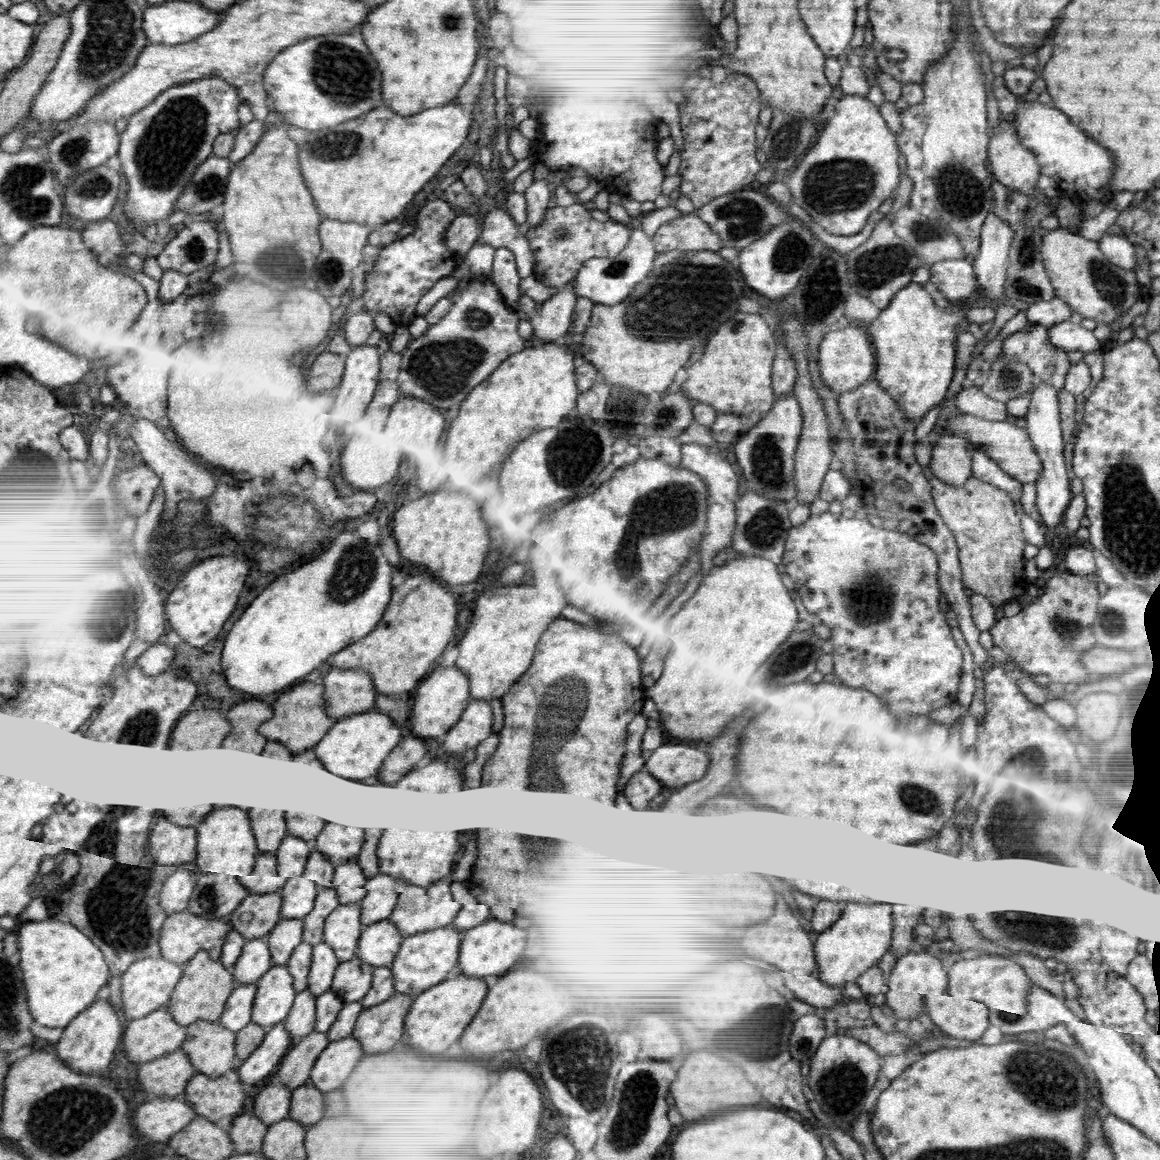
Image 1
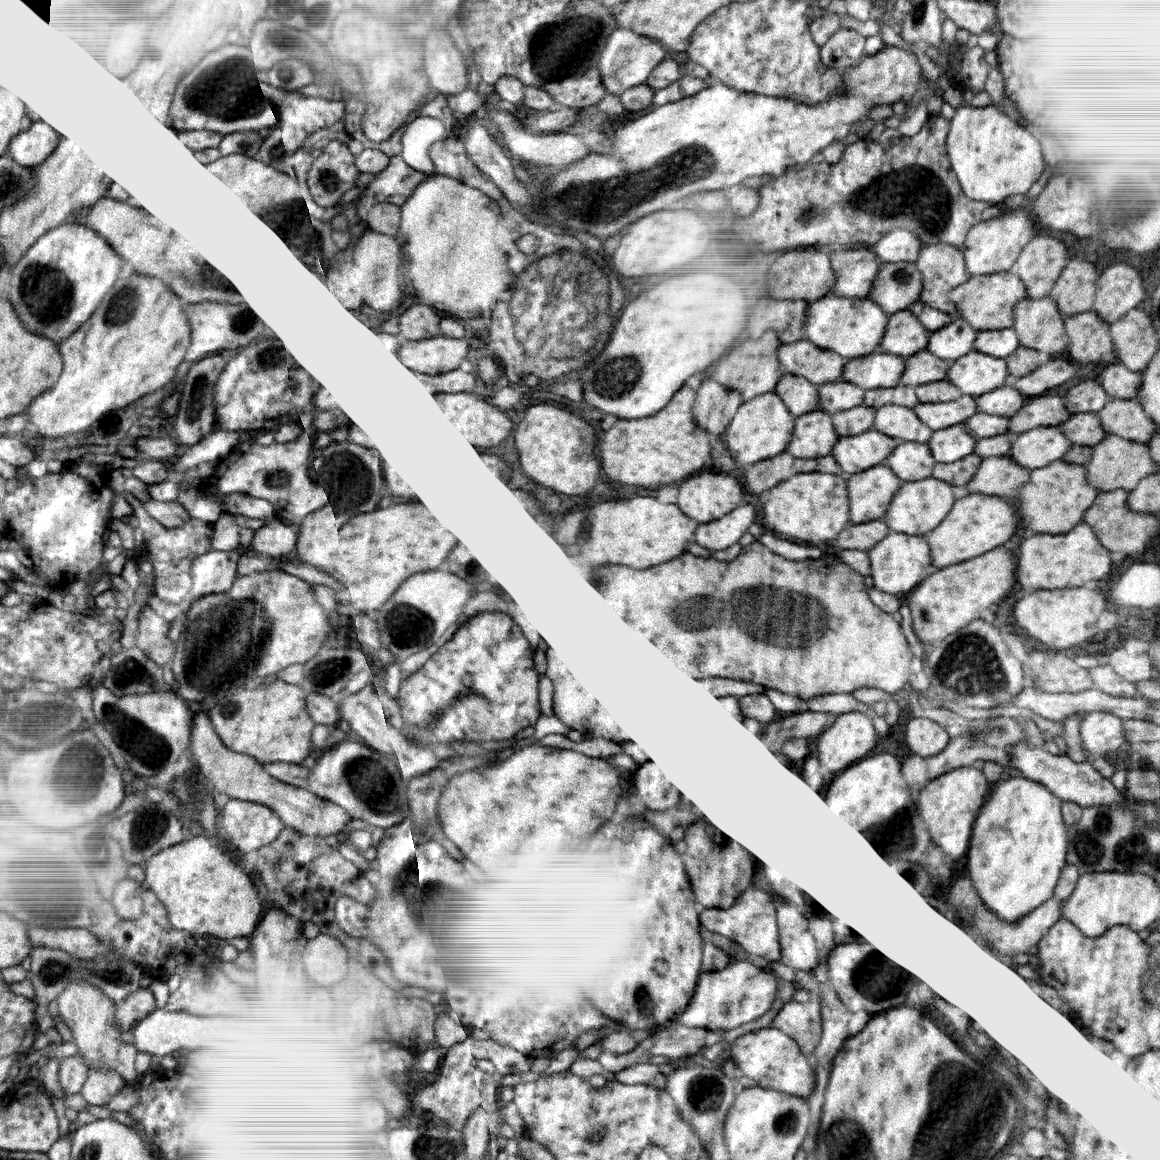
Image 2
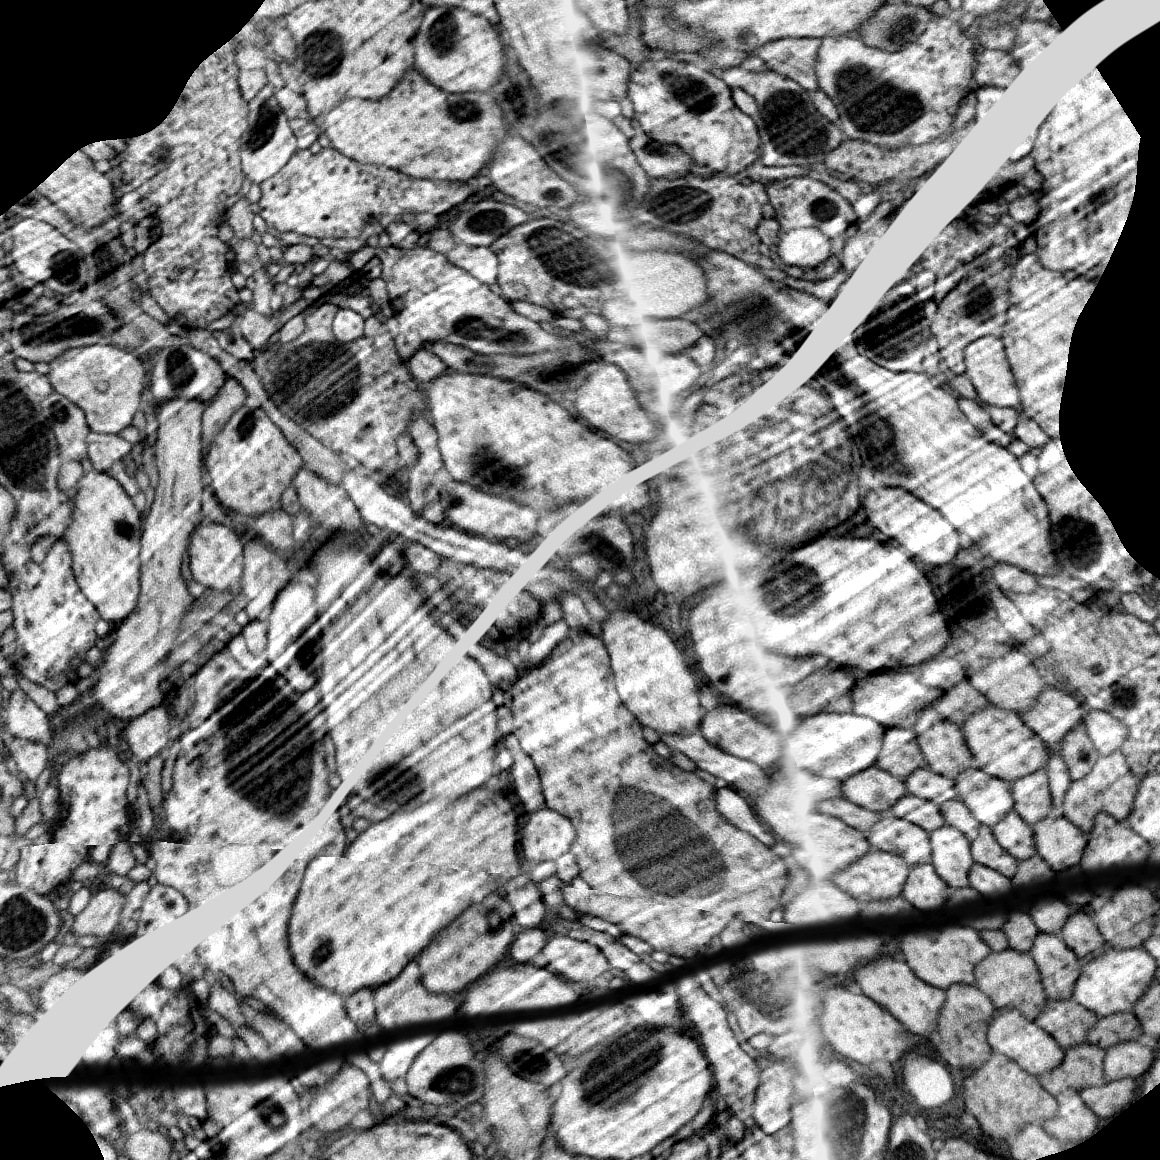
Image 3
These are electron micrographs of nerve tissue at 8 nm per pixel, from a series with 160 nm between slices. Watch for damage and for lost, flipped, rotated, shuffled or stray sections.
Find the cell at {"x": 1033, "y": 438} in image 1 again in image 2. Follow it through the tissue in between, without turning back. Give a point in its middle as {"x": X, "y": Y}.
{"x": 158, "y": 1034}

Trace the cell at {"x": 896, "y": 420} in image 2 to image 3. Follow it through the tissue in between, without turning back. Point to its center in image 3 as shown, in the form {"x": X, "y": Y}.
{"x": 953, "y": 857}

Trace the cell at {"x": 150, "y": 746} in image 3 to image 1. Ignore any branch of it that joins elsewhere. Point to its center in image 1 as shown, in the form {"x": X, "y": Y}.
{"x": 950, "y": 463}

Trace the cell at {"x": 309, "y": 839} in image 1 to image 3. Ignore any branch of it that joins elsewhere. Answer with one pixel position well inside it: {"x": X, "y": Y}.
{"x": 902, "y": 755}

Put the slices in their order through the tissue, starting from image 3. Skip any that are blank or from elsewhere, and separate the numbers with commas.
3, 2, 1

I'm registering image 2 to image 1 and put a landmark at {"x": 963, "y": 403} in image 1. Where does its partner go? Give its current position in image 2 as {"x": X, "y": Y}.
{"x": 251, "y": 951}

